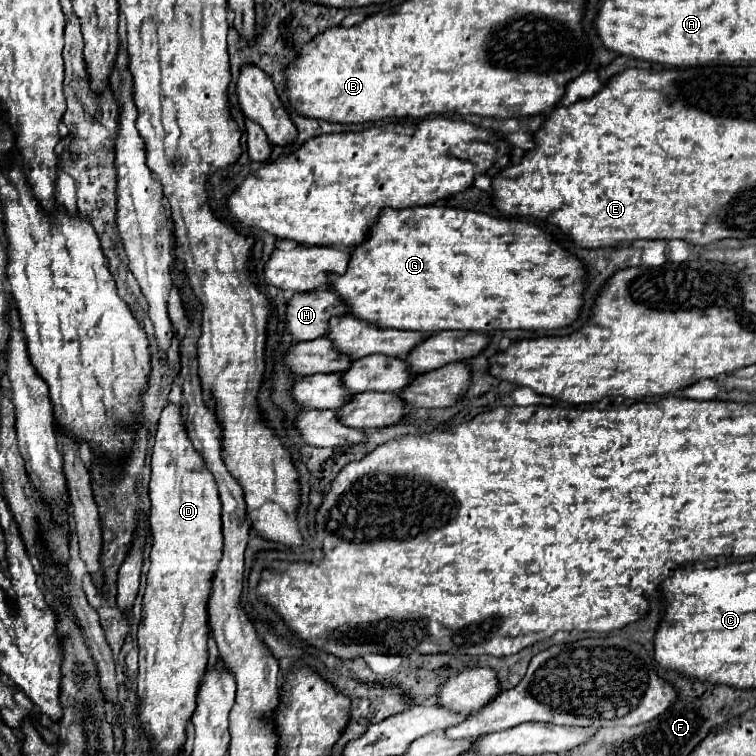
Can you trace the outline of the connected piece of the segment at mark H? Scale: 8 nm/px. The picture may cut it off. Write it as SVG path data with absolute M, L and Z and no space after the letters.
M318 288L312 292L294 292L286 304L284 326L286 326L286 332L294 336L294 340L314 340L314 338L324 336L328 330L328 320L340 314L346 314L346 306L328 288Z

